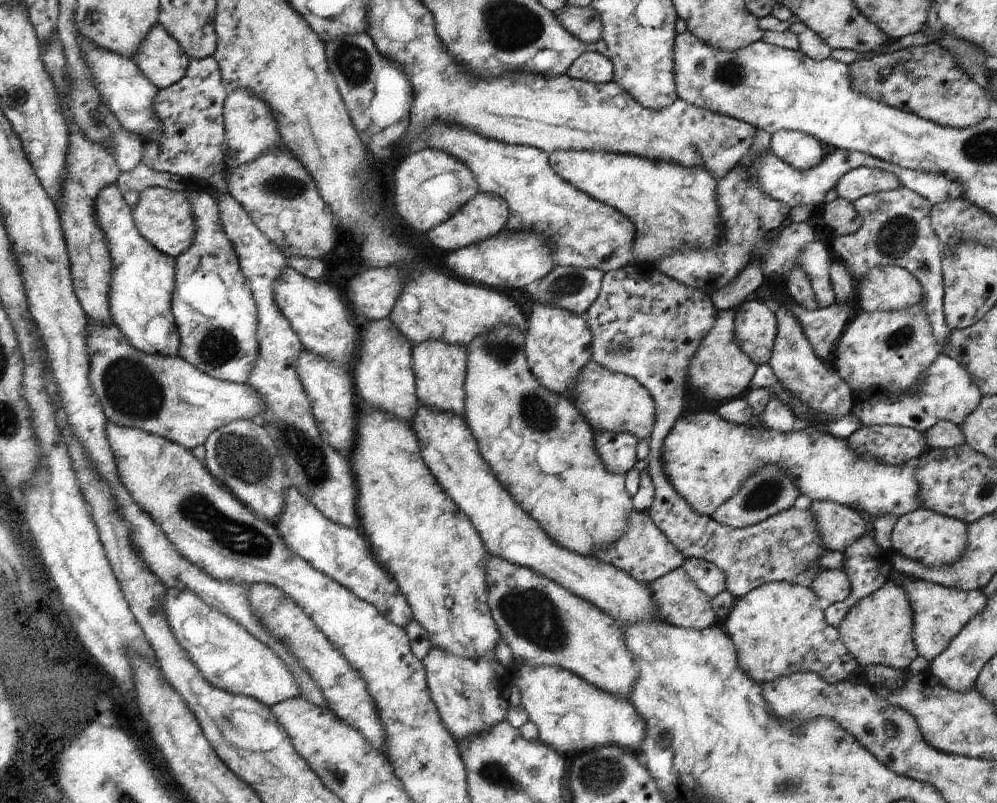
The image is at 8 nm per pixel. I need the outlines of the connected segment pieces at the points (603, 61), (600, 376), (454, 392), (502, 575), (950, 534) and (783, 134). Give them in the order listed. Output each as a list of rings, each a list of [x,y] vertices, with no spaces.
[[[586,51],[579,54],[565,75],[568,78],[592,84],[604,84],[613,80],[611,62],[596,51]]]
[[[589,360],[579,368],[571,394],[572,405],[592,432],[631,434],[631,438],[635,438],[637,442],[650,437],[655,412],[653,400],[633,378],[610,372],[597,362]]]
[[[427,340],[417,346],[412,346],[411,365],[418,401],[435,412],[455,414],[463,418],[463,400],[465,400],[463,382],[467,366],[465,348],[437,342],[437,340]]]
[[[486,553],[483,570],[487,608],[515,662],[519,660],[529,667],[553,666],[567,670],[603,692],[627,699],[637,670],[631,662],[631,654],[623,646],[620,624],[593,604],[529,568]]]
[[[916,509],[898,518],[890,533],[891,551],[921,566],[951,566],[965,552],[967,524],[931,510]]]
[[[777,130],[770,134],[769,151],[799,172],[807,172],[823,160],[823,146],[813,136],[799,131]]]

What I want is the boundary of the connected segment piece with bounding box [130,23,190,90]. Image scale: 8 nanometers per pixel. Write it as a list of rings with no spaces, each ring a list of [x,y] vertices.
[[[158,23],[151,26],[130,60],[158,90],[181,80],[190,62],[177,42]]]

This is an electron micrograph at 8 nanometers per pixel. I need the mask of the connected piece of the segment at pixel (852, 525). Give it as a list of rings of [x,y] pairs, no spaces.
[[[823,500],[811,502],[807,510],[811,510],[815,524],[819,526],[819,540],[823,548],[831,552],[842,552],[857,538],[872,534],[872,522],[867,522],[849,506]]]

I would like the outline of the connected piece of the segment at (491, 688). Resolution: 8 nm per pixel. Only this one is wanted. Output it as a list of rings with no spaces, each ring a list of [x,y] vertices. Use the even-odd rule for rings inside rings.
[[[430,647],[420,661],[437,714],[455,742],[479,734],[481,730],[489,730],[504,720],[510,689],[508,672],[494,656],[458,657],[446,650]]]

